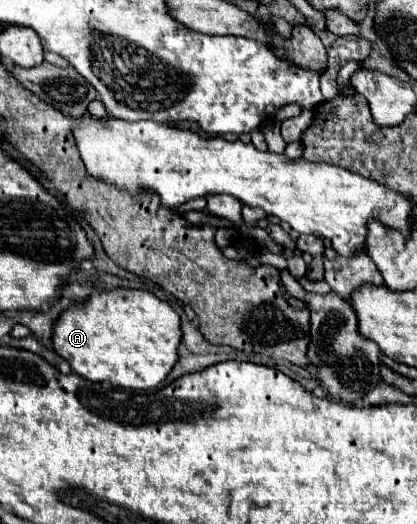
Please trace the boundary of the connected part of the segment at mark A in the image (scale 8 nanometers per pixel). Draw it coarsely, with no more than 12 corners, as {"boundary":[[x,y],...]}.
{"boundary":[[96,291],[54,321],[92,383],[160,385],[180,317],[150,291]]}

